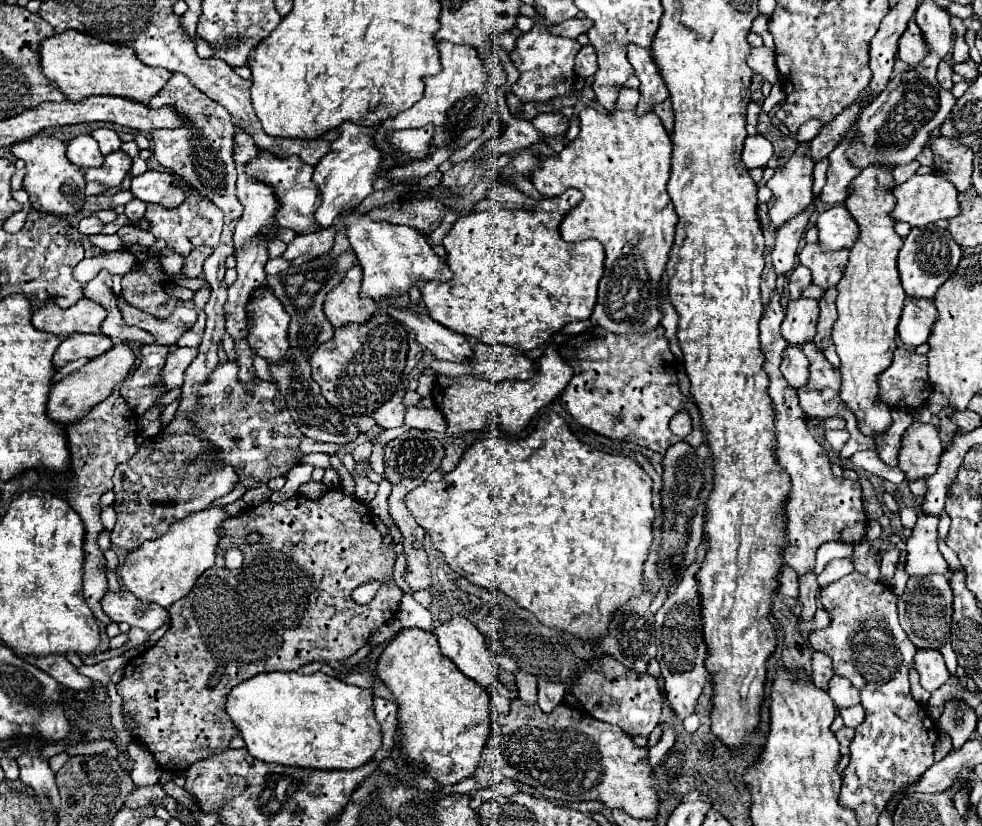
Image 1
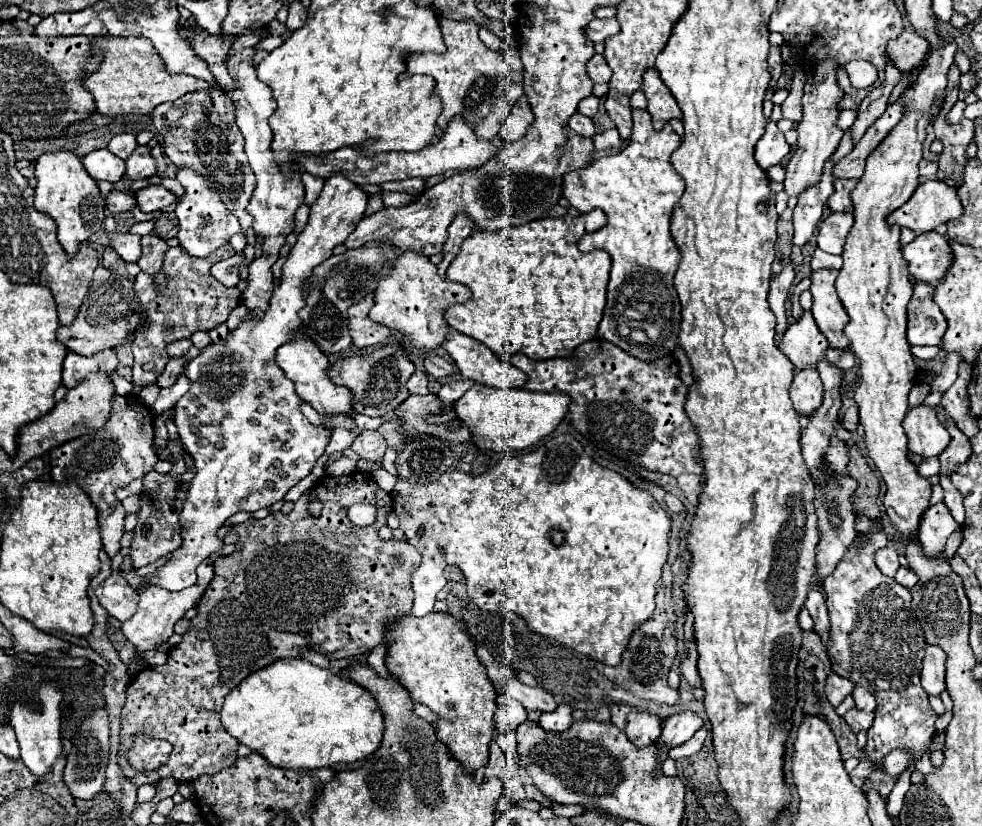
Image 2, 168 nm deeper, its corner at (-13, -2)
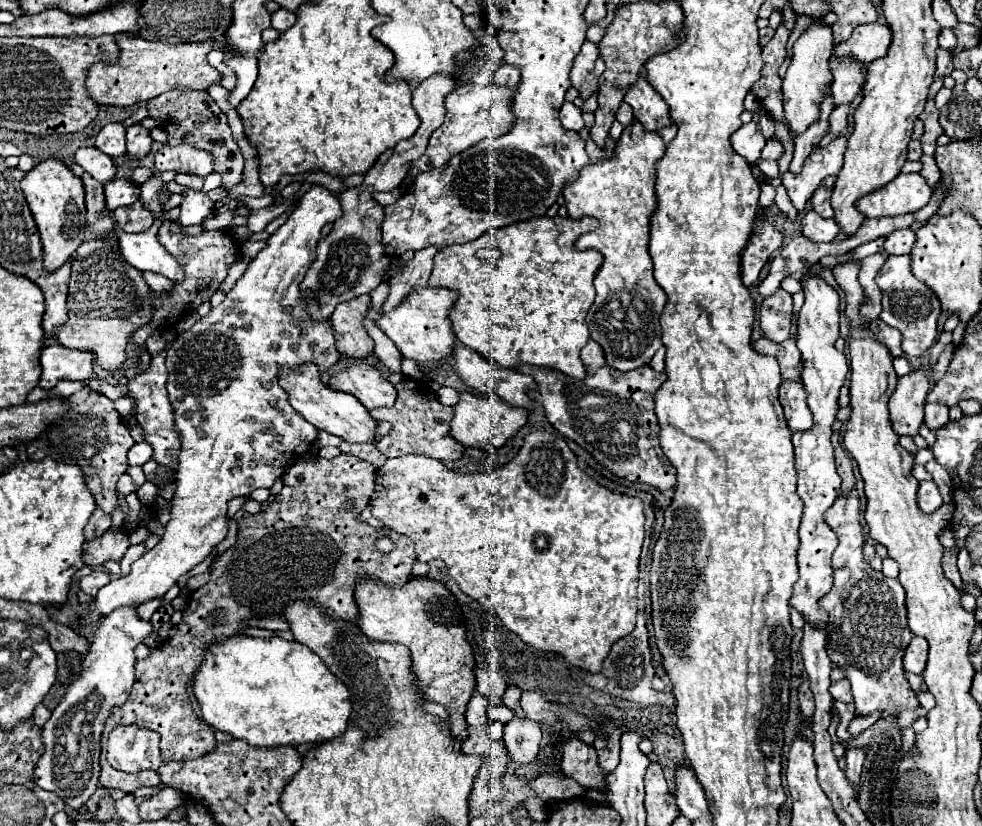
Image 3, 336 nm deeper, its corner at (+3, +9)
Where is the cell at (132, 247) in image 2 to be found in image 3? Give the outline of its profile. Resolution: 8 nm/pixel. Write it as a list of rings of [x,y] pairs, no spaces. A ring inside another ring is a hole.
[[[156,220],[150,230],[140,232],[140,234],[120,232],[118,248],[120,248],[120,254],[124,256],[124,260],[128,264],[132,264],[134,268],[152,270],[152,272],[158,272],[176,282],[180,278],[184,278],[184,274],[182,274],[180,266],[176,264],[176,260],[156,240],[156,232],[158,232],[160,224],[162,222]]]

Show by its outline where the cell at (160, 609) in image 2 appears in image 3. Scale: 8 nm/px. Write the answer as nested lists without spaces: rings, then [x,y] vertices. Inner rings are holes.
[[[140,604],[122,606],[100,622],[94,642],[82,662],[82,676],[70,684],[68,692],[52,712],[52,718],[42,728],[46,750],[34,770],[36,782],[40,788],[56,792],[72,808],[82,808],[98,786],[100,734],[104,722],[114,706],[126,702],[134,682],[134,648],[144,642],[154,628],[152,620],[142,620],[138,616],[138,606]]]

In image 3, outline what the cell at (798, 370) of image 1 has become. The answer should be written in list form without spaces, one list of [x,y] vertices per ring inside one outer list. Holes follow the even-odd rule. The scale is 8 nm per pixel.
[[[782,380],[780,384],[780,404],[784,408],[786,422],[790,430],[808,430],[812,426],[812,412],[806,404],[806,390],[802,382]]]

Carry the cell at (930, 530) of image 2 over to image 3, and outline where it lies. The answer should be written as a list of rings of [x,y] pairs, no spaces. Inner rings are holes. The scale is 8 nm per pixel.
[[[920,482],[918,488],[918,506],[922,512],[932,514],[942,506],[942,496],[934,482]]]

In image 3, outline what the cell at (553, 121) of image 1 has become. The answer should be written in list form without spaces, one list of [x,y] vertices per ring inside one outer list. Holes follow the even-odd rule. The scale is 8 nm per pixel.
[[[564,102],[564,106],[560,108],[560,122],[566,126],[566,130],[582,130],[584,120],[582,120],[582,110],[578,106],[574,106],[572,102]]]

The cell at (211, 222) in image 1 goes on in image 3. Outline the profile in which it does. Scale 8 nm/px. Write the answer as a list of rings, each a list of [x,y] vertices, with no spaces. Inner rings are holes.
[[[162,146],[156,152],[156,168],[206,178],[212,172],[212,156],[192,146]]]

